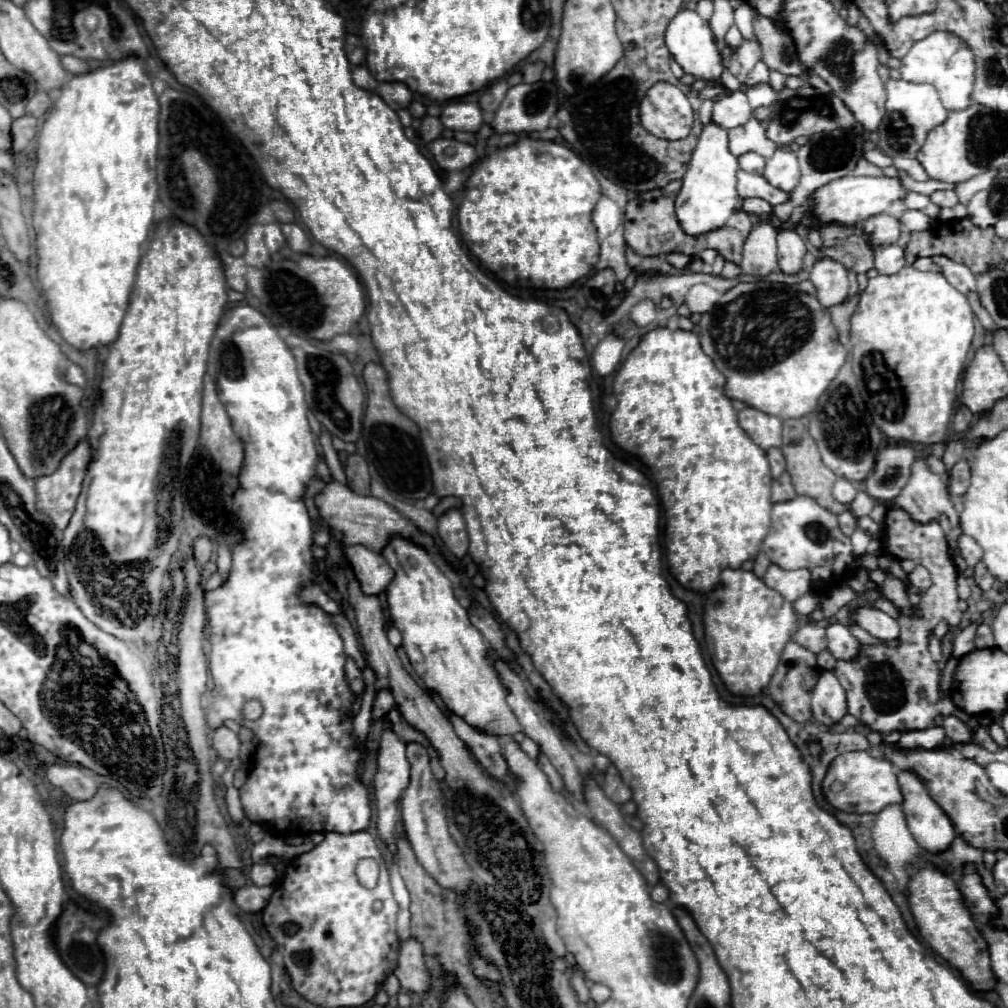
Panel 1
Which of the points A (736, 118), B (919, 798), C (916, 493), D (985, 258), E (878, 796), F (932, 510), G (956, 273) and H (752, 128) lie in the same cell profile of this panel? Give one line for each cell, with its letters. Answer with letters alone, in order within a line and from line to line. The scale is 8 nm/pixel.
A
B
C F
D
E
G
H

